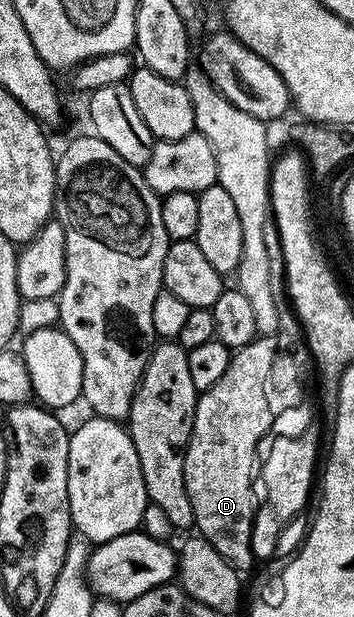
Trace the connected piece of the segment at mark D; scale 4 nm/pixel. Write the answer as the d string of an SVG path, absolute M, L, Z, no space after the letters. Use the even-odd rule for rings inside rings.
M258 336L230 357L227 372L197 399L193 431L185 453L185 483L191 496L193 526L238 572L255 565L252 530L255 517L253 479L258 465L257 446L269 433L274 415L267 406L262 381L279 351L278 339Z

